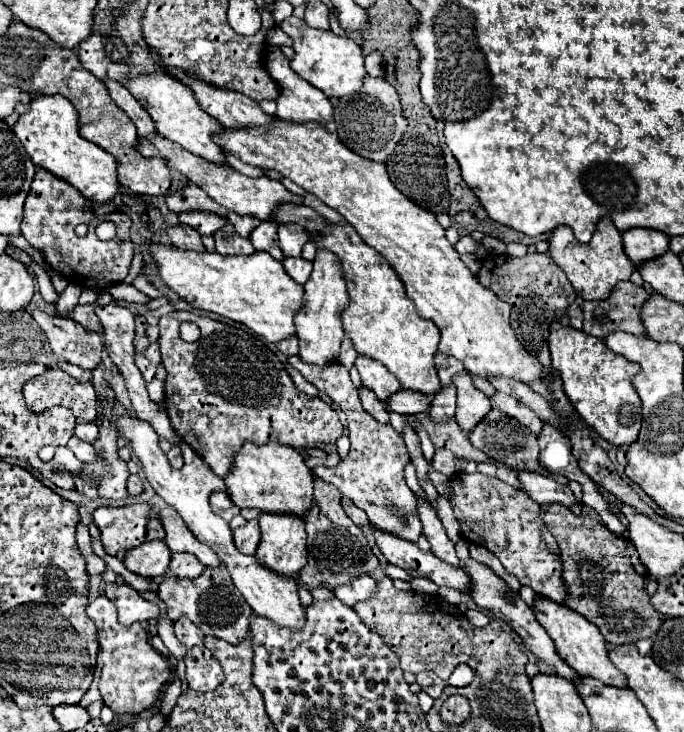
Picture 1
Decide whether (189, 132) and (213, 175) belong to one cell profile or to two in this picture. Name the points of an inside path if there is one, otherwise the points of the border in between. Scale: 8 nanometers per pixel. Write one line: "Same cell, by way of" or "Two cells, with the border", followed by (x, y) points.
Two cells, with the border (162, 135), (164, 138), (180, 144), (180, 146), (183, 146), (188, 152), (196, 156), (201, 156), (210, 162), (228, 165)

